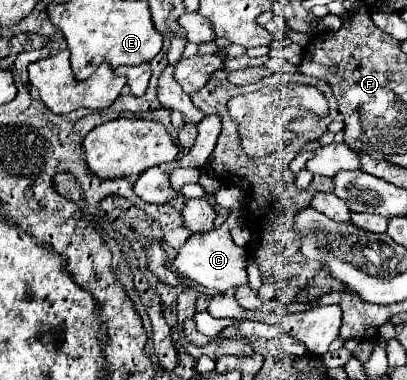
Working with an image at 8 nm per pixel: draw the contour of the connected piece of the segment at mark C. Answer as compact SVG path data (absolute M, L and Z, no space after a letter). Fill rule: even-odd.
M215 228L207 234L191 234L189 240L181 248L177 248L177 256L173 258L173 268L207 290L227 292L231 288L247 284L245 248L237 246L231 240L231 234L223 228Z

